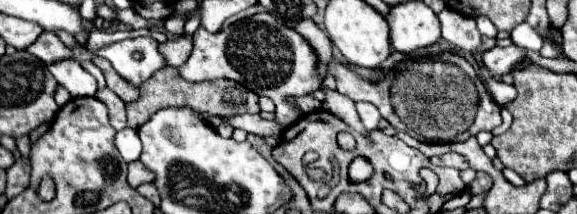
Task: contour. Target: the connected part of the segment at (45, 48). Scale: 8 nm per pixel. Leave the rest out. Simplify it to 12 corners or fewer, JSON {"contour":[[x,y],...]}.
{"contour":[[42,33],[28,51],[48,65],[74,57],[54,33]]}

